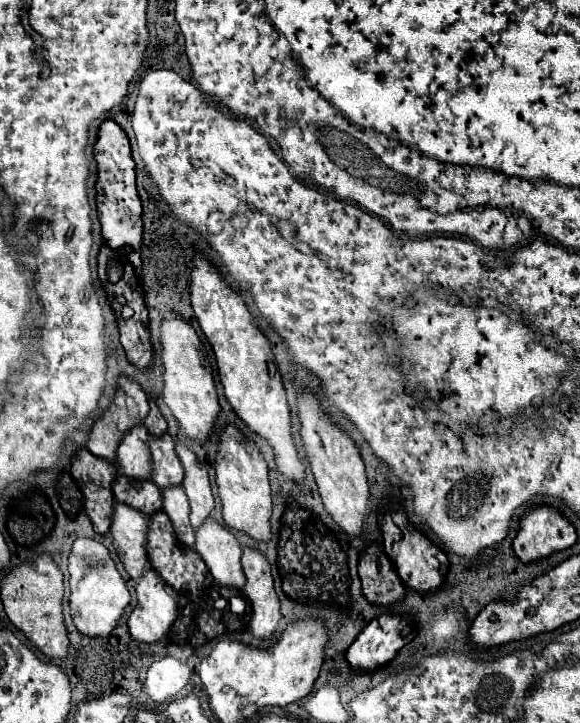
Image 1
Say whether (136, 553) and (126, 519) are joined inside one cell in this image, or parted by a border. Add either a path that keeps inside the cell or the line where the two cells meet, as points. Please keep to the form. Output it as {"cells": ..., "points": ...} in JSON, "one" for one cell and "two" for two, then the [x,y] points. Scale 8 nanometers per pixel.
{"cells":"one","points":[[133,534]]}

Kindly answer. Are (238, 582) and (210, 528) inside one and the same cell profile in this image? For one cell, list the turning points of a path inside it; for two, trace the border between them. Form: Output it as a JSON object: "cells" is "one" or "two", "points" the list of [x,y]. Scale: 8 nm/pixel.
{"cells":"one","points":[[230,581]]}

